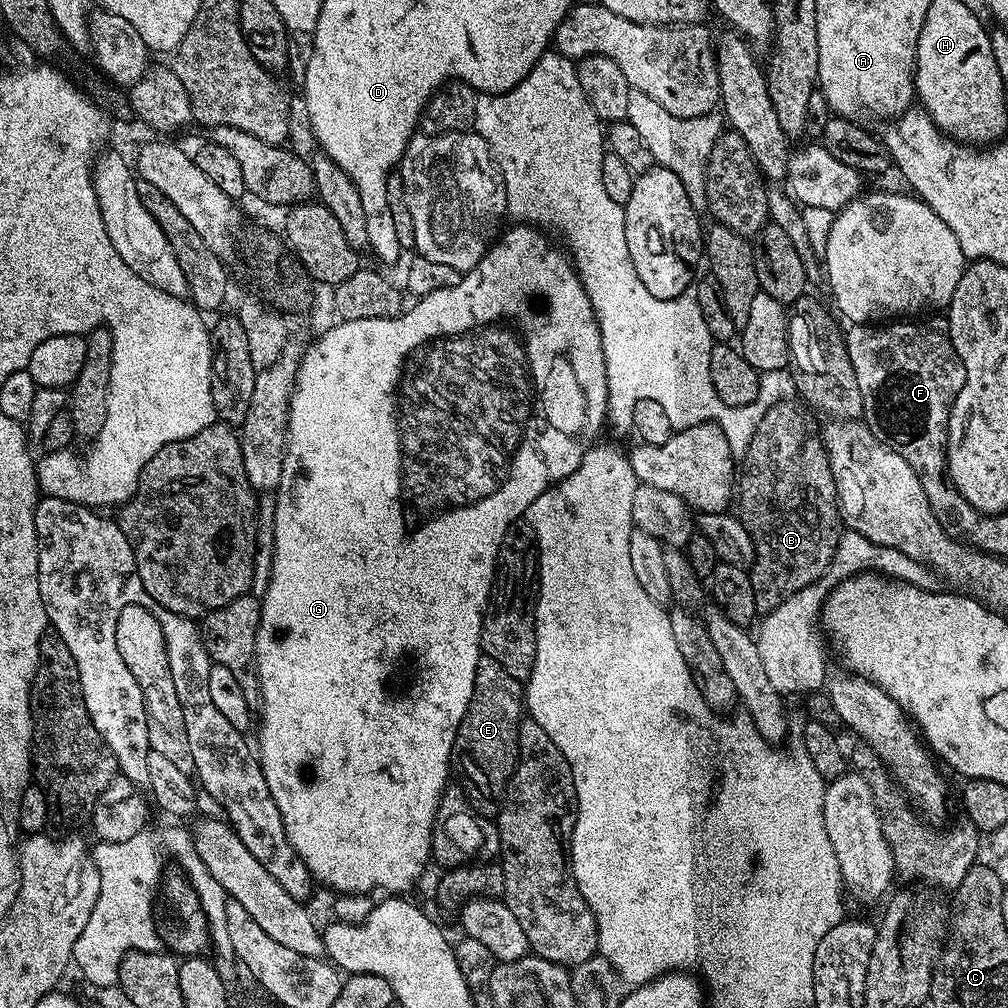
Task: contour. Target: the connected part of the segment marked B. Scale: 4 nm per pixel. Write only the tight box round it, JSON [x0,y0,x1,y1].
[738,402,842,607]

